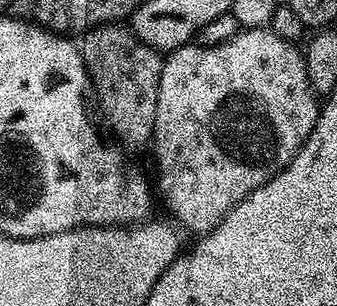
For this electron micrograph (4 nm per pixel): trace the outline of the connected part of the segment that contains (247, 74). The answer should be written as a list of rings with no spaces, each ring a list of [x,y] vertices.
[[[270,28],[241,29],[240,33],[230,40],[226,40],[226,44],[218,44],[217,46],[201,46],[199,44],[179,46],[177,50],[171,51],[164,58],[162,76],[158,80],[158,108],[154,116],[151,145],[156,146],[157,183],[155,182],[155,185],[158,187],[159,201],[160,198],[164,201],[165,208],[173,214],[169,215],[185,231],[191,232],[193,230],[196,236],[209,234],[235,206],[242,200],[246,200],[246,196],[250,196],[250,192],[262,188],[262,184],[270,181],[278,171],[285,170],[288,167],[290,160],[294,160],[294,156],[310,136],[310,132],[320,115],[320,107],[321,103],[318,101],[318,95],[312,89],[310,80],[306,76],[306,64],[304,63],[301,47],[282,40],[282,36],[278,36]]]

